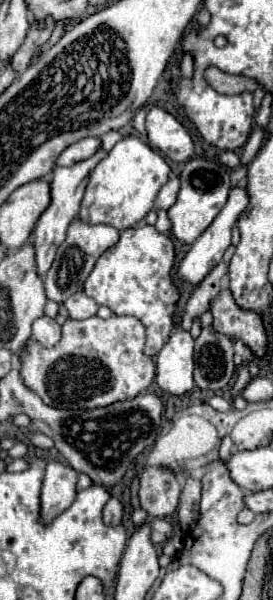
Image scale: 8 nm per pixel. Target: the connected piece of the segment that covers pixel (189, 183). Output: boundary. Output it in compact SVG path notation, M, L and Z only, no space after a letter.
M191 159L181 171L181 189L177 195L177 201L169 207L169 219L171 219L171 233L177 241L191 245L197 241L197 237L213 223L213 219L219 215L223 205L227 203L227 195L231 191L229 171L225 165L209 159Z

